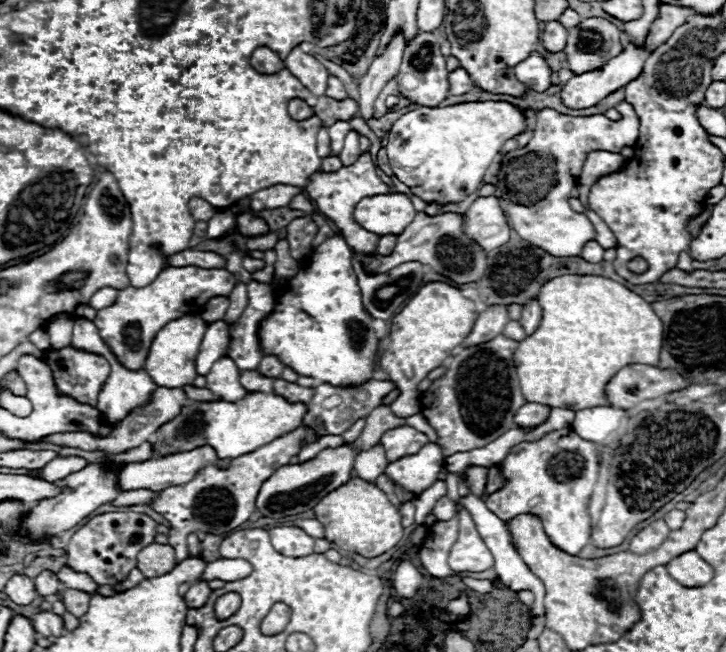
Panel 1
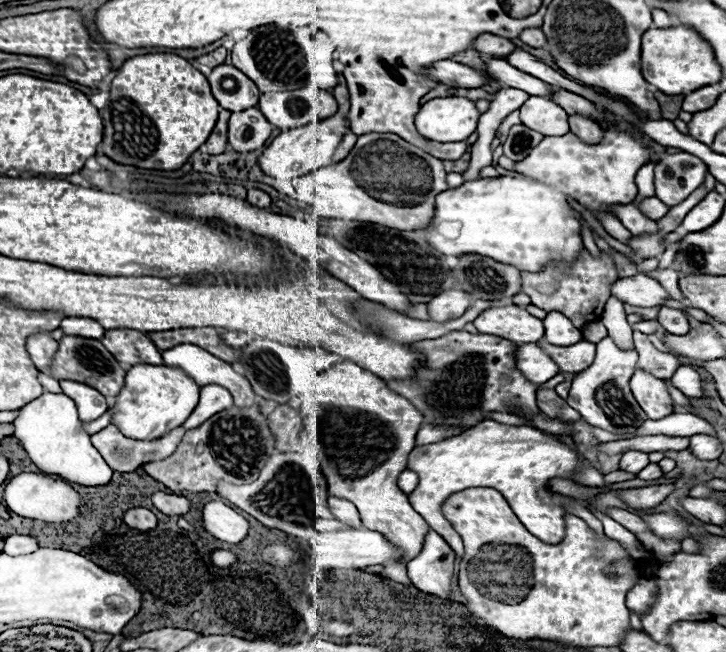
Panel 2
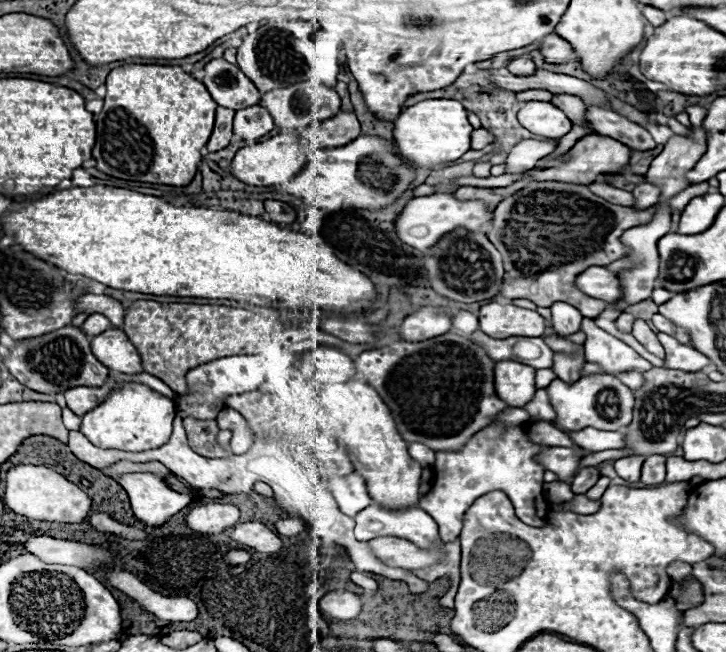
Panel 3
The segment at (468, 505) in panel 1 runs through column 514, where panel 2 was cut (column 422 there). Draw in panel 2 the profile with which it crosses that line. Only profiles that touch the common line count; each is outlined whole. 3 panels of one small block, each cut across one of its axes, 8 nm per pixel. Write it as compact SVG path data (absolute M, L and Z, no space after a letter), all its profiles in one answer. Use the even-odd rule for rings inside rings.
M428 532L422 552L408 562L408 576L418 590L452 600L454 558L454 550L436 532Z

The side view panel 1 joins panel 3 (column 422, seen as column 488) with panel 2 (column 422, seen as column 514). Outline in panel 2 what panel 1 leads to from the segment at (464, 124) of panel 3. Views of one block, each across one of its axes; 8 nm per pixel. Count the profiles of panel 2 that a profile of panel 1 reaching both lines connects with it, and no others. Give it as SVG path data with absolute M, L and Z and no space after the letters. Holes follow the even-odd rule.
M448 96L422 104L416 114L416 128L434 142L462 142L476 132L478 120L480 112L472 100Z

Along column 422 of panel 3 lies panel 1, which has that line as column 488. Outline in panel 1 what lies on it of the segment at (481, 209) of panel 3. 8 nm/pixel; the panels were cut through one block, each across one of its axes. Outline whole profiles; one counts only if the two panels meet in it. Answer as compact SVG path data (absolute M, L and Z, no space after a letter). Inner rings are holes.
M496 196L478 198L464 214L462 230L486 250L504 246L510 240L510 224Z

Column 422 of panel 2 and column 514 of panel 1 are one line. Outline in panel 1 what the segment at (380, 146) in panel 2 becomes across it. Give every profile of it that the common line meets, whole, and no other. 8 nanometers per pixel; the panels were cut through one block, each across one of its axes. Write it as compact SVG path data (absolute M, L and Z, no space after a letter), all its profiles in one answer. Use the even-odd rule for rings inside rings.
M552 108L542 110L528 146L504 154L502 174L496 176L498 198L518 236L534 242L534 246L542 246L548 254L580 256L582 246L594 238L594 226L586 214L576 214L568 204L570 190L576 186L576 178L584 166L584 158L568 160L568 154L586 154L590 150L620 152L624 146L636 144L638 128L640 120L636 112L634 118L622 114L618 122L612 122L602 114L564 116Z

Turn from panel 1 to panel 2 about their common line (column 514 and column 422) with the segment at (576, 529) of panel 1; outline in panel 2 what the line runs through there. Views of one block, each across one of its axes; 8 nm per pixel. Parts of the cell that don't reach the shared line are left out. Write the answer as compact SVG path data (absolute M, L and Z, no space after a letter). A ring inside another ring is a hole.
M484 420L468 432L450 440L416 446L410 452L406 466L420 478L416 490L408 494L410 504L418 510L418 514L422 514L428 526L448 542L448 546L456 552L458 558L464 556L460 536L452 530L452 526L440 512L442 504L452 492L480 486L496 488L504 494L504 498L508 500L520 522L526 526L526 530L546 544L558 544L560 540L564 540L564 516L568 514L568 510L564 508L566 502L572 500L588 510L600 510L596 504L596 496L572 498L550 490L548 482L554 478L566 478L576 482L580 454L564 442L542 434L540 430L530 426L508 426L498 424L494 420Z

